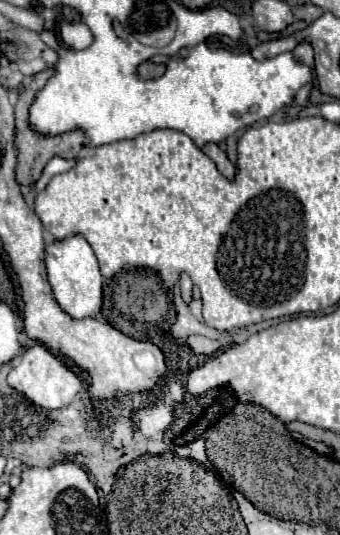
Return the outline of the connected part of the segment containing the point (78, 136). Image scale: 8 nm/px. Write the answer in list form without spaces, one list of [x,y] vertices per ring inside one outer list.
[[[48,67],[46,71],[34,75],[26,87],[20,89],[20,97],[18,97],[18,103],[16,103],[16,147],[18,147],[18,169],[16,169],[16,179],[20,185],[32,185],[44,165],[54,157],[54,155],[60,155],[64,159],[76,159],[80,149],[84,147],[84,131],[82,129],[74,129],[74,131],[68,131],[68,133],[62,133],[62,135],[42,135],[42,133],[36,133],[30,125],[28,125],[28,109],[32,105],[32,101],[36,99],[36,93],[46,85],[48,77],[52,77],[52,67]]]

